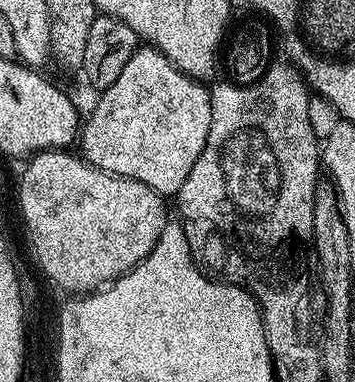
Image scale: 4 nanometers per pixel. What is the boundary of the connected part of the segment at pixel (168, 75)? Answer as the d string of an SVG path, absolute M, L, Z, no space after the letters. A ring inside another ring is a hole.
M148 44L142 45L134 51L131 60L127 60L127 64L123 64L123 72L119 72L119 80L115 80L115 84L111 84L98 97L101 99L98 100L97 107L94 108L93 115L89 118L89 123L86 126L84 123L79 134L79 146L81 142L82 150L80 153L83 155L84 161L94 166L96 170L106 170L109 174L118 174L124 178L139 180L139 184L147 184L147 188L151 188L156 194L170 196L169 194L179 193L184 188L185 182L190 181L191 168L200 163L201 153L207 144L207 132L211 132L211 96L209 92L208 85L202 84L198 79L188 78L179 67L171 64L171 60L167 60L167 56L163 56L163 52L159 52Z

